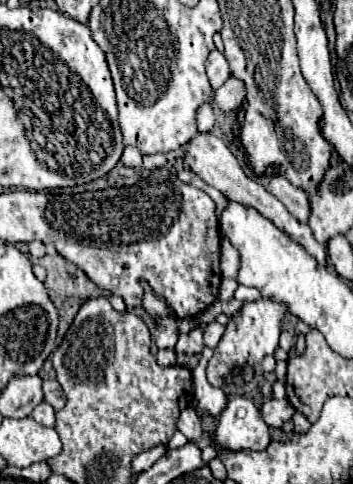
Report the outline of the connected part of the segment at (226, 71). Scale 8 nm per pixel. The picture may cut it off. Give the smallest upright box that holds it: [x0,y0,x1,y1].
[206,50,230,90]

